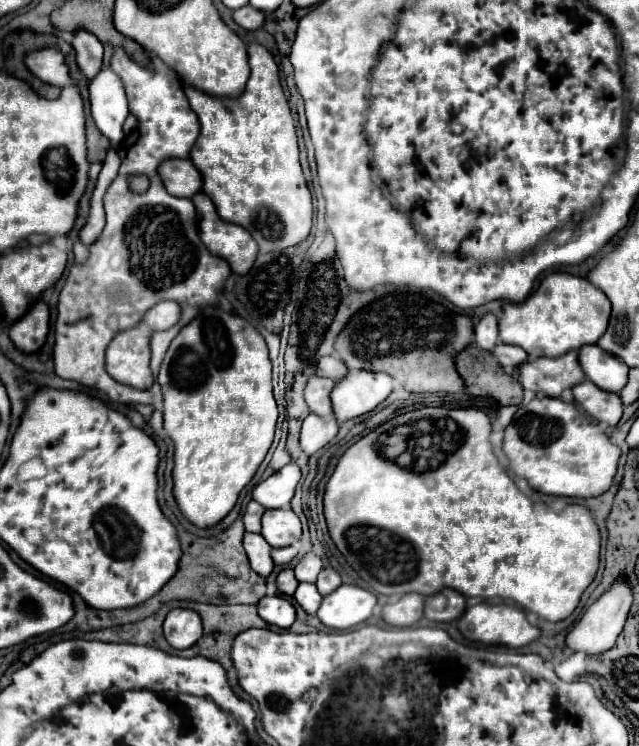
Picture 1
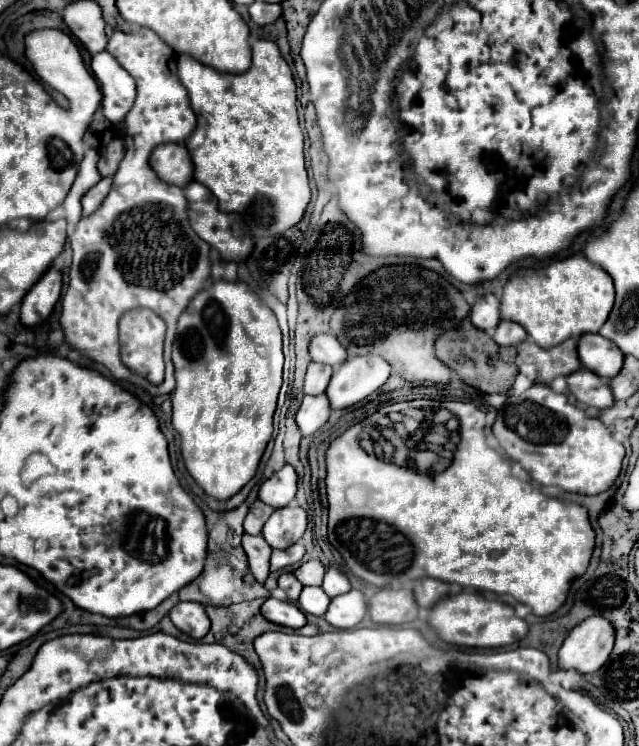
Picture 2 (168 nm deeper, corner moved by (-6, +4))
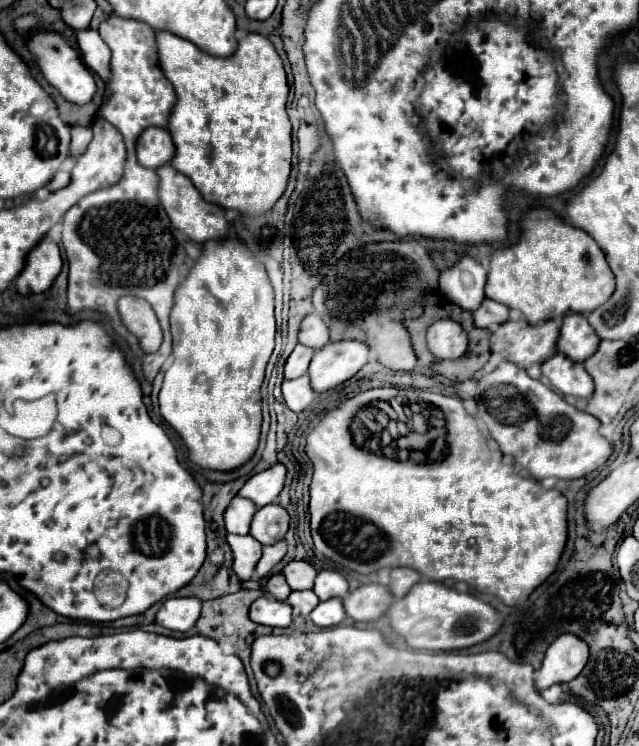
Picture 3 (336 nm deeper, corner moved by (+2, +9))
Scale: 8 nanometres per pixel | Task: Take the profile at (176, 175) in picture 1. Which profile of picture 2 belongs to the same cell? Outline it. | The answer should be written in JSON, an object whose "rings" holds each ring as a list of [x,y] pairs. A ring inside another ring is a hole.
{"rings":[[[160,145],[150,155],[150,165],[156,175],[170,185],[186,187],[194,179],[194,163],[184,145]]]}

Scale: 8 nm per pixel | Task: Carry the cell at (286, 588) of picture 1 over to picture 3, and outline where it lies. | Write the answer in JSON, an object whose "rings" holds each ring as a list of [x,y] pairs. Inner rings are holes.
{"rings":[[[272,574],[272,576],[268,578],[266,592],[268,592],[270,596],[274,596],[276,600],[286,600],[286,598],[288,598],[288,594],[290,594],[292,590],[290,590],[290,586],[286,584],[284,574]]]}

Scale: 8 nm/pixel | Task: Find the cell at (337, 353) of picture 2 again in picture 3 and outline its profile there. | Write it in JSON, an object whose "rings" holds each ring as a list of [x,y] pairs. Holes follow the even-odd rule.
{"rings":[[[308,314],[302,324],[300,324],[300,332],[298,332],[298,340],[304,346],[310,348],[320,348],[324,346],[324,342],[328,342],[328,326],[324,324],[324,320],[316,314]]]}

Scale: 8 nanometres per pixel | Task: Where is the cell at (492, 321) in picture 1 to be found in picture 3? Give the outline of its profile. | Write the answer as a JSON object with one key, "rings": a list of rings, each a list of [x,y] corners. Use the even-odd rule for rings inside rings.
{"rings":[[[464,254],[452,268],[440,274],[440,292],[450,302],[458,304],[464,310],[474,312],[476,306],[484,300],[484,284],[486,284],[486,268]]]}

